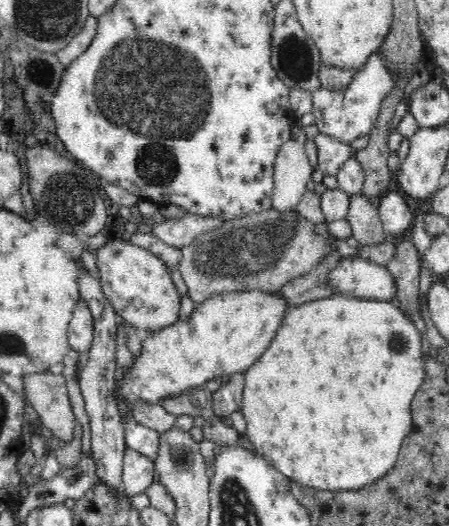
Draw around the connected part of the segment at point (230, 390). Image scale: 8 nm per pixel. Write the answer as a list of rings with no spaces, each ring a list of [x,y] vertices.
[[[244,373],[229,375],[229,381],[212,392],[213,416],[229,423],[230,414],[242,408]]]

